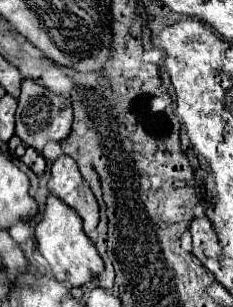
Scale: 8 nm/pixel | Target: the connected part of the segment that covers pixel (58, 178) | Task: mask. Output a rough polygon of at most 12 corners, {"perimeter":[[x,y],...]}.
{"perimeter":[[74,159],[52,165],[48,189],[84,221],[98,225],[98,201]]}

